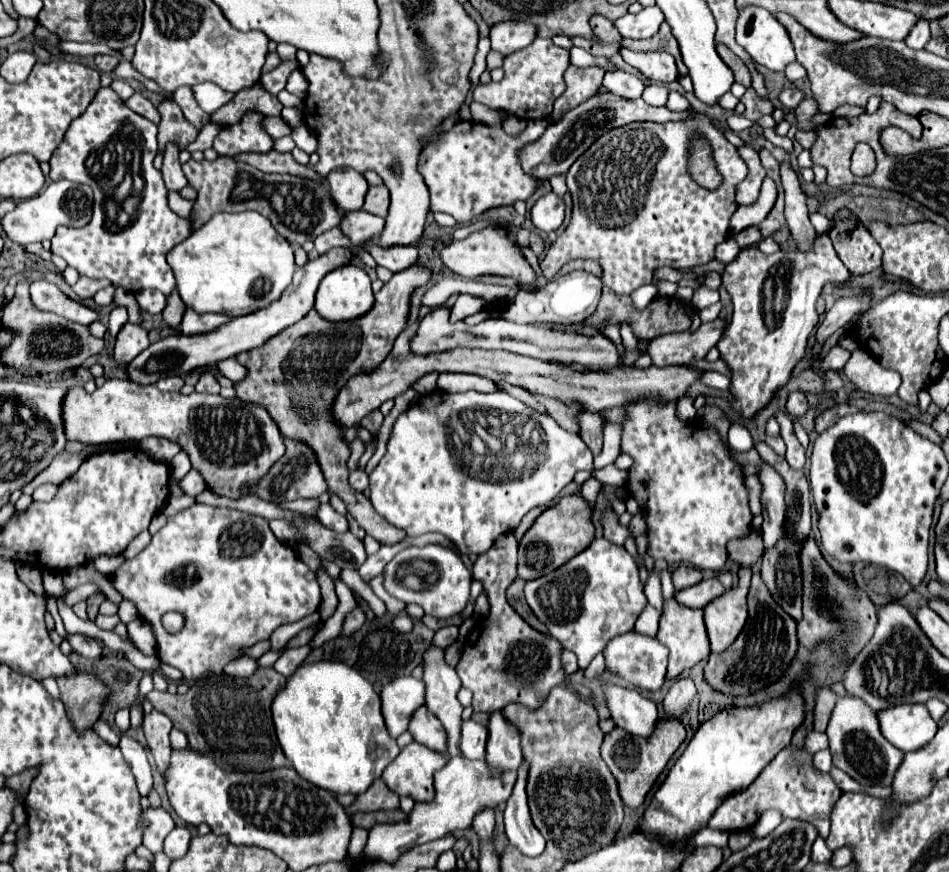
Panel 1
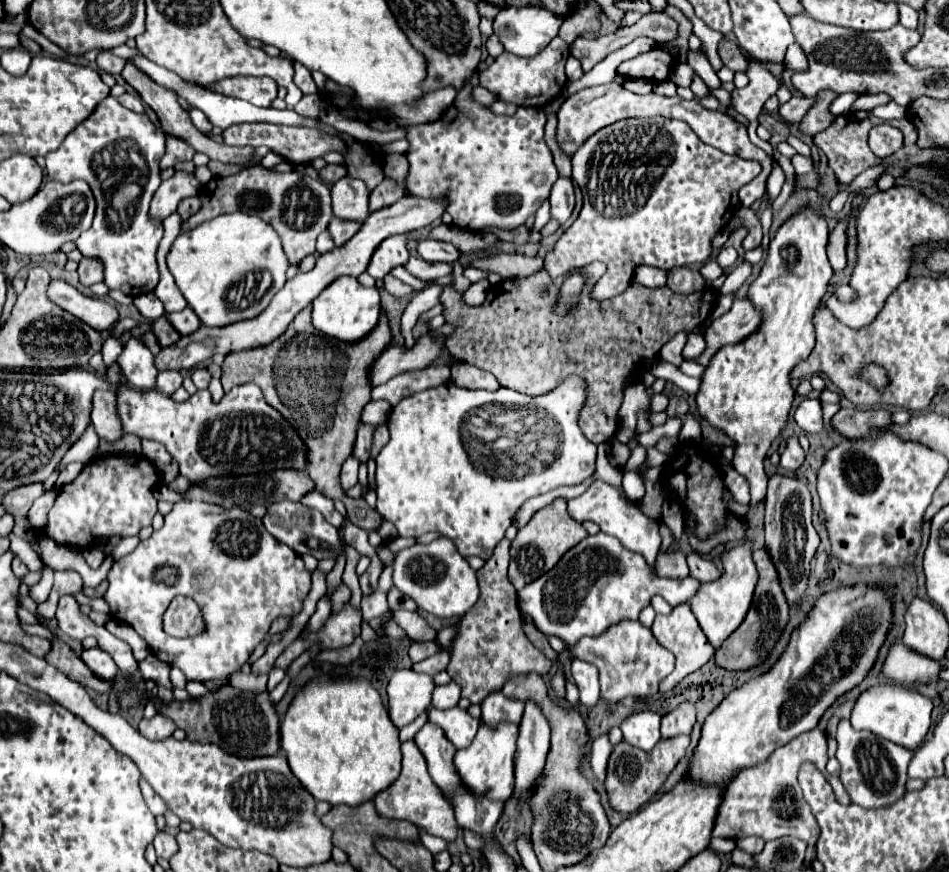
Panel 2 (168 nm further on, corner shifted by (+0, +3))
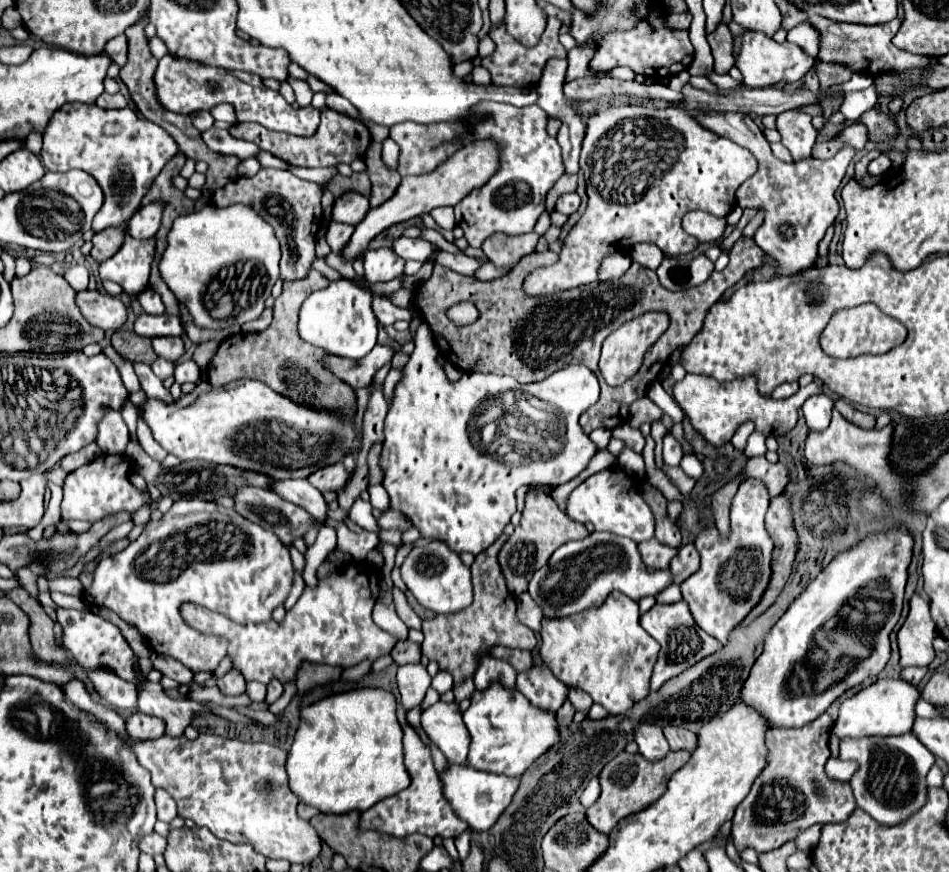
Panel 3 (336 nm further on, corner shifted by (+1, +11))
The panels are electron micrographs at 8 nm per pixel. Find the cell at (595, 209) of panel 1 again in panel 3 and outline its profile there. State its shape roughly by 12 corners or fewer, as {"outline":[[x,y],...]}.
{"outline":[[678,109],[588,121],[586,213],[546,295],[598,281],[602,257],[694,251],[692,209],[726,217],[748,149]]}

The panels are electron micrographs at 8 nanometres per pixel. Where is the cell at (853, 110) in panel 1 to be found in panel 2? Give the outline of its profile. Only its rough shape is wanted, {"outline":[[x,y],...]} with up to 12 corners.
{"outline":[[859,95],[851,109],[871,111],[887,103],[889,95]]}

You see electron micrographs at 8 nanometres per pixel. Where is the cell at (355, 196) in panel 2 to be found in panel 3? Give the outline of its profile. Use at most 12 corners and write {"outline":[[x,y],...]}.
{"outline":[[344,193],[334,203],[332,219],[358,225],[370,203],[364,195]]}

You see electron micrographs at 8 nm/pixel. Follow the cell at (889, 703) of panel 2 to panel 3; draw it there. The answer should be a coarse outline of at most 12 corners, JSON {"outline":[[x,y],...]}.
{"outline":[[878,679],[840,705],[838,739],[912,731],[920,693]]}

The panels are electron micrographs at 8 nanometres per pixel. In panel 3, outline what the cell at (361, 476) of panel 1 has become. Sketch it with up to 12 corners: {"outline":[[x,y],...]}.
{"outline":[[342,463],[308,477],[316,489],[336,491],[348,481]]}

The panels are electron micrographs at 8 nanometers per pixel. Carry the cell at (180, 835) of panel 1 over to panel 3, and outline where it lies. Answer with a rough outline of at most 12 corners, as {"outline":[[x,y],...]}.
{"outline":[[158,833],[144,835],[138,843],[142,853],[158,855],[166,839]]}

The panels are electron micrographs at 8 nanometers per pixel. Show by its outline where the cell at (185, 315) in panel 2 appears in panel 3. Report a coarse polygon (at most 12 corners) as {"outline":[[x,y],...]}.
{"outline":[[142,313],[134,321],[140,337],[176,337],[182,333],[174,315]]}

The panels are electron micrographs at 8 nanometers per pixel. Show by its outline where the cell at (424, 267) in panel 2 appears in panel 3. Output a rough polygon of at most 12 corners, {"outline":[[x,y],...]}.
{"outline":[[438,253],[434,263],[462,275],[474,275],[482,259],[464,253]]}

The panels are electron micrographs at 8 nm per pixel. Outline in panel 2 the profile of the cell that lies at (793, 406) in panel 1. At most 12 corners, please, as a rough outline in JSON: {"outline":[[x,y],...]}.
{"outline":[[805,397],[793,419],[807,433],[823,429],[819,399]]}

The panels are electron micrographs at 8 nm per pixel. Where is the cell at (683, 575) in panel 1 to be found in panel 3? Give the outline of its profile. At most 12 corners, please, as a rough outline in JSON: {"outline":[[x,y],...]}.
{"outline":[[656,539],[640,543],[644,565],[668,569],[678,553]]}

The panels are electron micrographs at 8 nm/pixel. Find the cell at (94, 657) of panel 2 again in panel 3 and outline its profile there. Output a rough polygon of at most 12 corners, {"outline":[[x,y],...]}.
{"outline":[[88,673],[96,693],[118,709],[138,709],[138,691],[114,673]]}

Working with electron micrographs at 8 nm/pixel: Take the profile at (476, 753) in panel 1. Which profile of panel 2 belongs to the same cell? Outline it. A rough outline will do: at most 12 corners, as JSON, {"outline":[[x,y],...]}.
{"outline":[[459,707],[429,709],[457,749],[469,747],[481,725]]}

